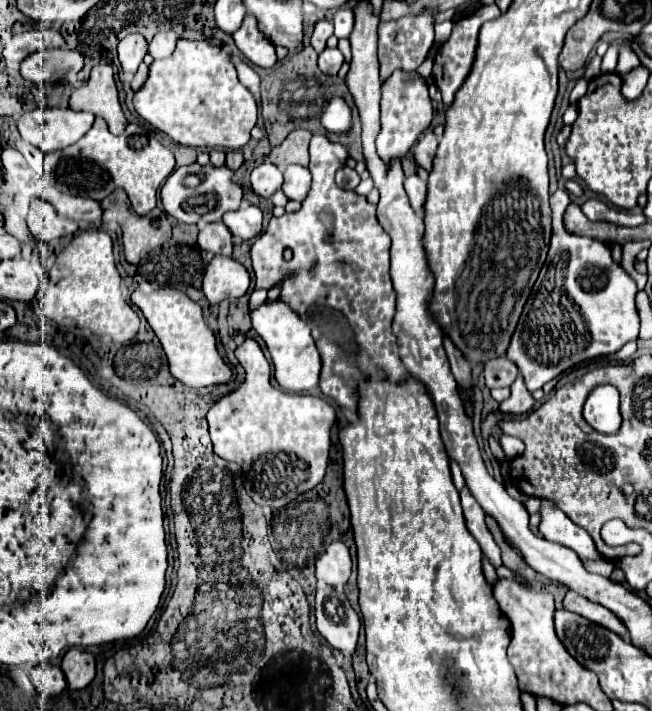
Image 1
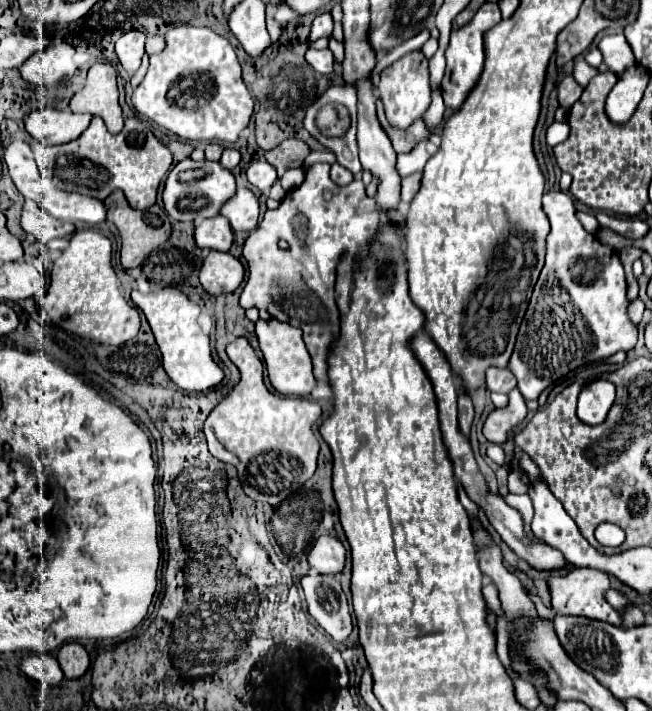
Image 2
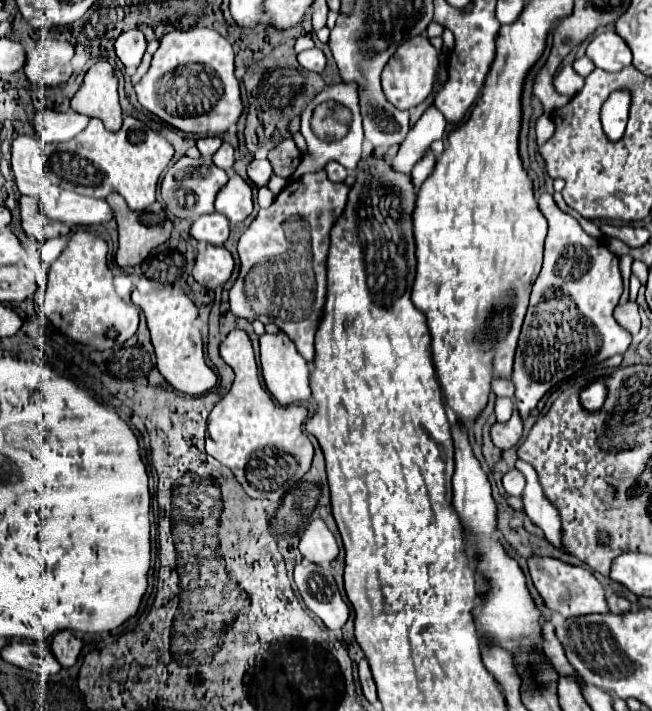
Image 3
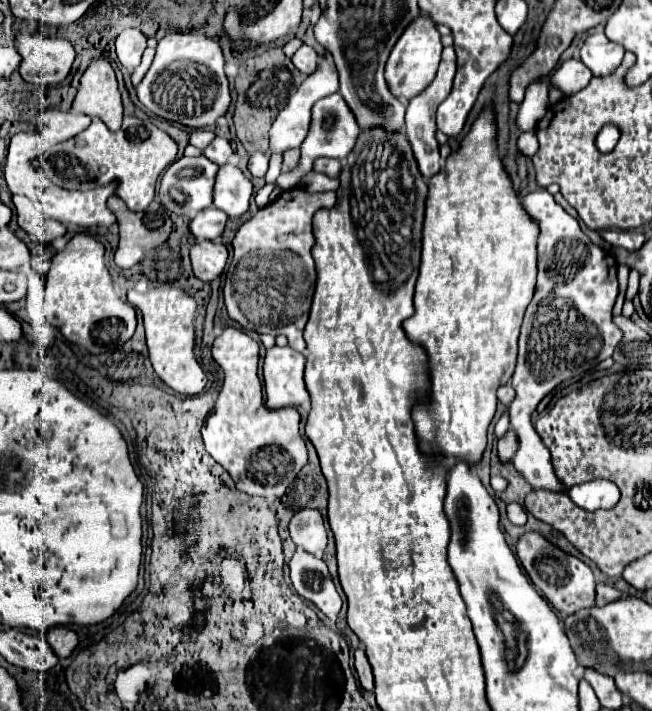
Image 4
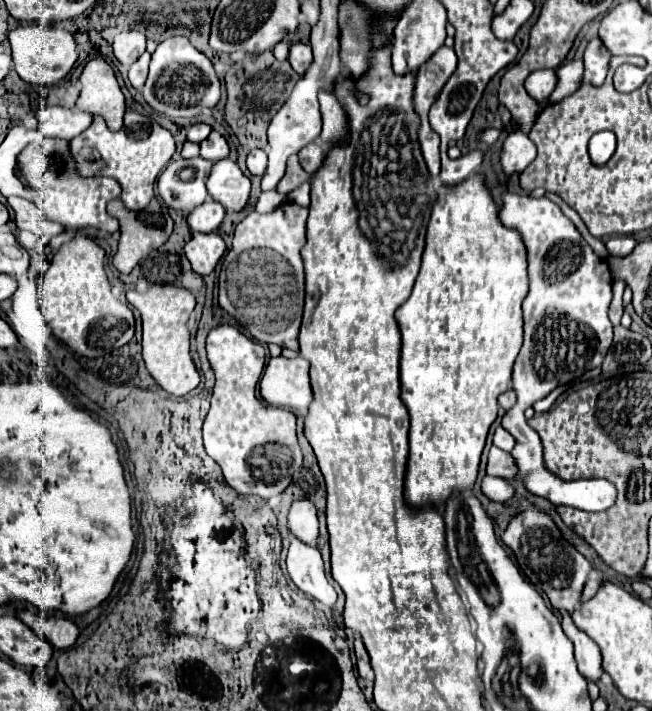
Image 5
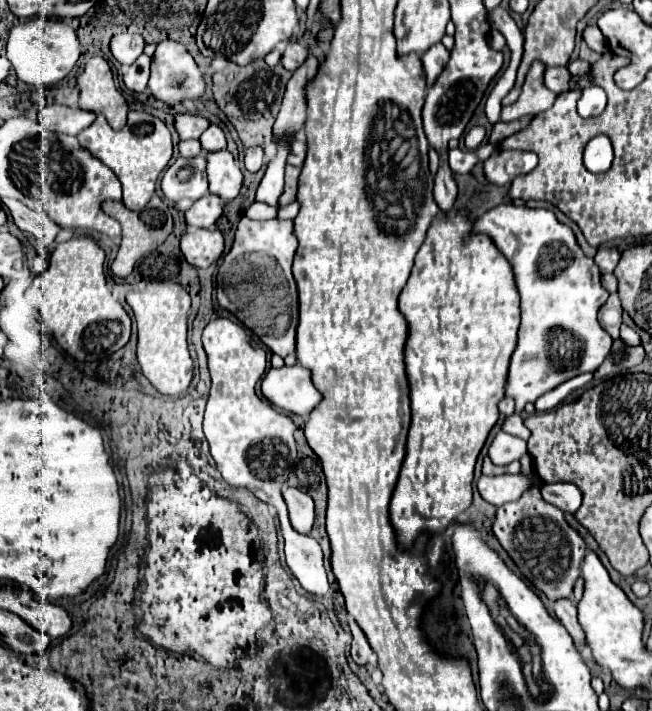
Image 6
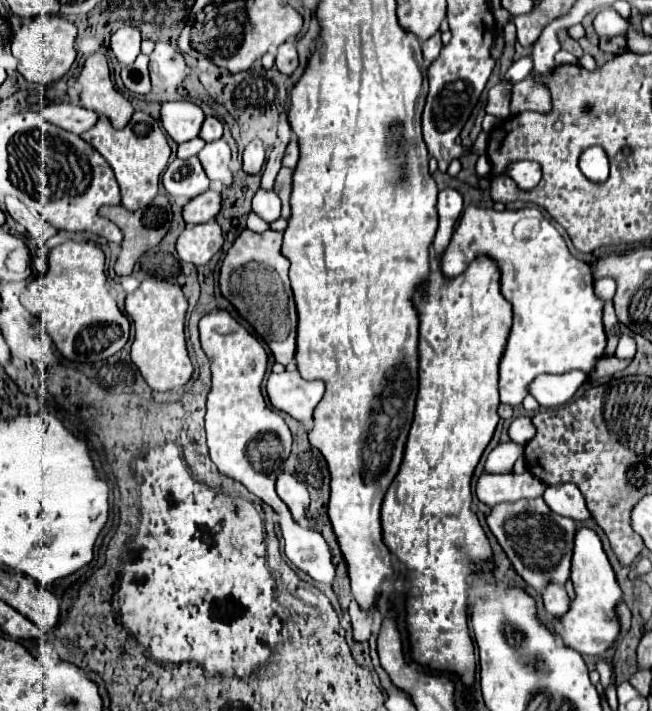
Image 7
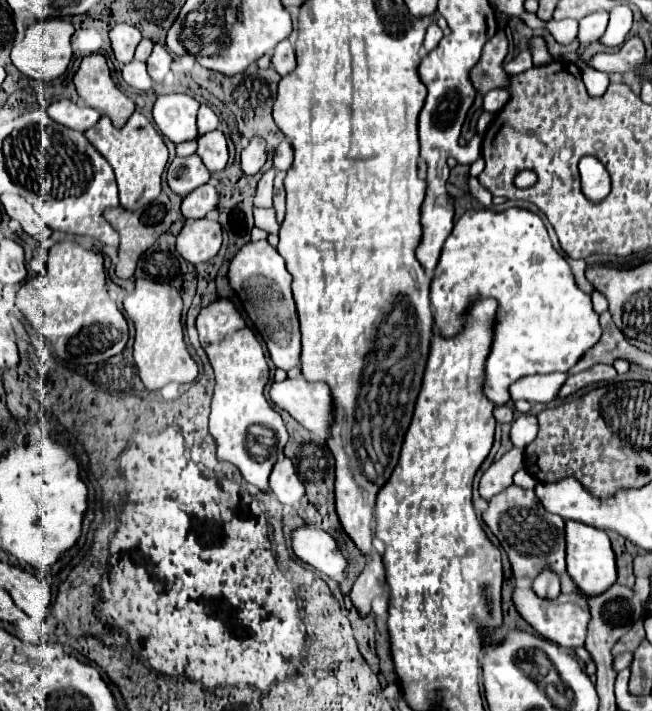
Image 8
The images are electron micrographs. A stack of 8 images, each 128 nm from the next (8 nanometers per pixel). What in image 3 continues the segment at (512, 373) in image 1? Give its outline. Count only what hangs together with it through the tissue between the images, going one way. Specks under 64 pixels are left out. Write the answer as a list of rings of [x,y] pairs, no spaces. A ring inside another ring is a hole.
[[[494,378],[492,380],[492,392],[496,396],[508,396],[512,398],[514,396],[514,384],[510,378]]]

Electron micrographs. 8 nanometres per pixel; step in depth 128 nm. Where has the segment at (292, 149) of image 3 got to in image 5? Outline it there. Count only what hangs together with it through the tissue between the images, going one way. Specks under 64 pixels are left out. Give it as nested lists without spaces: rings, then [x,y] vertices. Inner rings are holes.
[[[290,156],[288,158],[288,168],[286,168],[286,174],[284,178],[278,182],[278,190],[282,194],[290,194],[294,188],[298,188],[302,182],[306,182],[310,178],[310,174],[300,166],[298,162],[298,156]]]

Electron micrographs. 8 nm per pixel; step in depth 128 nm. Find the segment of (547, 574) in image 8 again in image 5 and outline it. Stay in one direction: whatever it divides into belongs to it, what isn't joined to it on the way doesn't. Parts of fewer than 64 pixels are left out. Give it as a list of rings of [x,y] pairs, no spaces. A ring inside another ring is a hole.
[[[564,614],[562,618],[562,630],[574,644],[574,654],[576,654],[580,674],[590,682],[600,682],[604,676],[604,670],[602,670],[602,656],[598,646],[574,626],[568,614]]]

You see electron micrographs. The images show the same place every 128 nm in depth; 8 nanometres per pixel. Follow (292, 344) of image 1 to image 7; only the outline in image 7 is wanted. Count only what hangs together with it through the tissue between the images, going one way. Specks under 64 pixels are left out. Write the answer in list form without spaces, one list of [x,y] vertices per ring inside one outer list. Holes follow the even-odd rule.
[[[298,370],[270,374],[268,398],[276,410],[282,410],[302,424],[312,424],[312,412],[324,396],[322,382],[306,382]]]

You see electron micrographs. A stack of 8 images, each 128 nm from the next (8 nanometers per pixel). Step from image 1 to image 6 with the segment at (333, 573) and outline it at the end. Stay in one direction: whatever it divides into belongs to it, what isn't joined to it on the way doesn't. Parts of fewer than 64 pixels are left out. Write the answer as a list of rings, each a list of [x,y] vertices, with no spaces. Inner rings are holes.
[[[290,486],[282,488],[282,496],[288,504],[290,522],[292,522],[294,530],[300,534],[310,534],[312,524],[314,524],[314,502],[312,502],[312,498],[308,494],[300,492],[298,488],[290,488]]]

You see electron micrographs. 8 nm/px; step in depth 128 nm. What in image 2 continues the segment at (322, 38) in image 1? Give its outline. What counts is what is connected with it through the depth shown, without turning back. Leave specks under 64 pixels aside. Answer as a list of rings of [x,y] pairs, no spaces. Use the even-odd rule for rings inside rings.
[[[324,12],[320,16],[314,18],[312,22],[312,32],[310,32],[310,42],[322,38],[322,36],[330,36],[332,34],[332,28],[334,28],[334,22],[332,22],[332,16],[330,12]]]

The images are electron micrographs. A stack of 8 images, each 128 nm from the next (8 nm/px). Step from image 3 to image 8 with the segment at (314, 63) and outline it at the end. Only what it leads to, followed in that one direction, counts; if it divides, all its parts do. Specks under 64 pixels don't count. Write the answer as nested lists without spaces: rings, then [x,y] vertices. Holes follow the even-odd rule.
[[[282,40],[274,54],[272,54],[272,66],[276,68],[276,72],[280,76],[286,76],[288,72],[292,72],[296,68],[296,56],[294,56],[294,46],[290,44],[290,40]]]

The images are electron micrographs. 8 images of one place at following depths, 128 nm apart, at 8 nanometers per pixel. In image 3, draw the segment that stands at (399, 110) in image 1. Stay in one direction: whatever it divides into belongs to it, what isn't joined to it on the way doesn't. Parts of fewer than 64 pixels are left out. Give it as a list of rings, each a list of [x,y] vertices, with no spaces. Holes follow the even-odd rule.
[[[418,36],[398,46],[394,56],[388,60],[388,64],[382,70],[382,88],[388,102],[394,104],[398,110],[410,110],[422,104],[432,92],[436,66],[438,66],[438,50],[428,42],[428,38]]]

